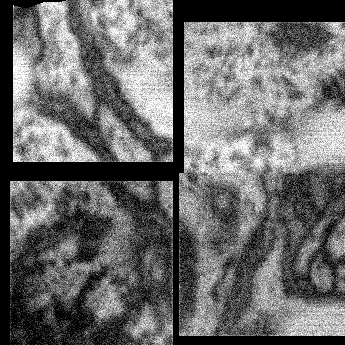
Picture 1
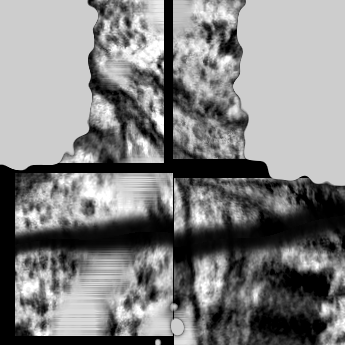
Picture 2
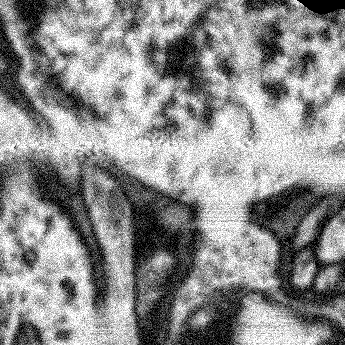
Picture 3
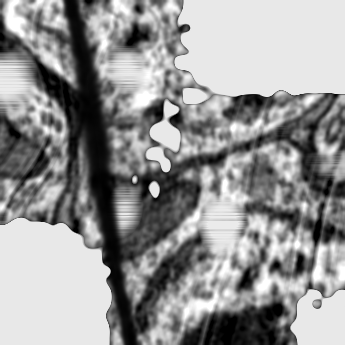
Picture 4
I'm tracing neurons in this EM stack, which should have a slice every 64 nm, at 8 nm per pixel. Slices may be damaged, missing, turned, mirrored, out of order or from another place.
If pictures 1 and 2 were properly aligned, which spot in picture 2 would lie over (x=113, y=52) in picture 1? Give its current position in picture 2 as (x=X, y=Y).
(x=120, y=56)

